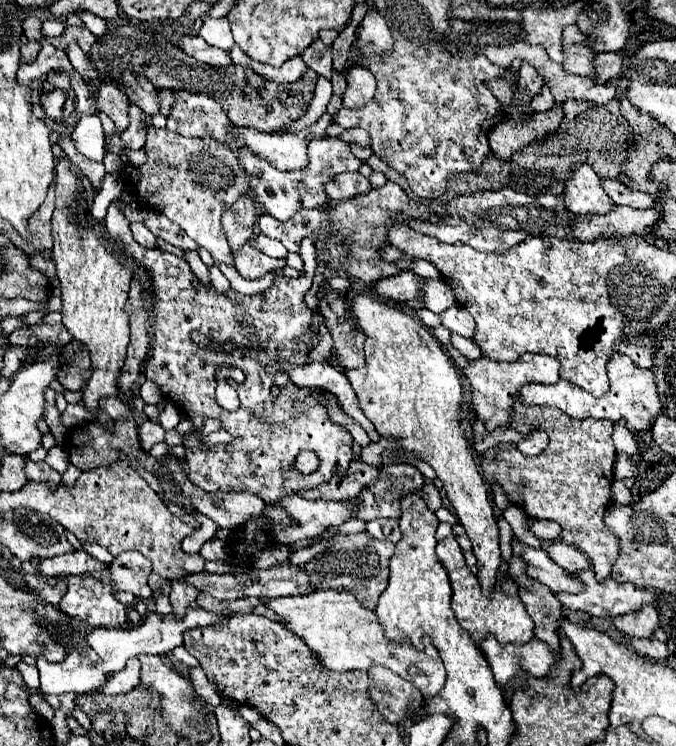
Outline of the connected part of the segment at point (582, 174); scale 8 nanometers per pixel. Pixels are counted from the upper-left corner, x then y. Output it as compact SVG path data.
M588 164L572 168L572 176L566 180L562 198L566 208L574 214L606 214L614 208L612 200L600 186L600 176Z

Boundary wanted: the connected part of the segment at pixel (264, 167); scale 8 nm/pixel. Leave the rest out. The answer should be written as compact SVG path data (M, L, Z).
M318 138L310 142L314 148L308 148L308 166L300 168L300 170L290 170L290 172L282 172L276 170L274 166L270 166L268 162L260 160L254 152L250 152L248 148L238 148L240 154L240 164L242 168L250 174L250 196L258 202L258 206L262 206L264 212L268 212L270 216L278 218L278 220L288 220L292 218L300 208L326 208L328 204L328 196L324 194L324 184L342 172L356 172L362 162L350 152L348 144L342 142L340 138Z

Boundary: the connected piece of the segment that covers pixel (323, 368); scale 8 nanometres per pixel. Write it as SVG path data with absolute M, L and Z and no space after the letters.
M282 362L282 366L296 386L318 386L336 394L344 412L348 412L364 430L368 430L368 424L372 422L360 412L360 406L356 404L356 394L352 392L352 386L348 384L344 372L336 370L328 362L310 362L308 366L290 366Z

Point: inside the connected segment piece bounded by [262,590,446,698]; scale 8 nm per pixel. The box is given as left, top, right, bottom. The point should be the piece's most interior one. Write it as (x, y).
(342, 634)

